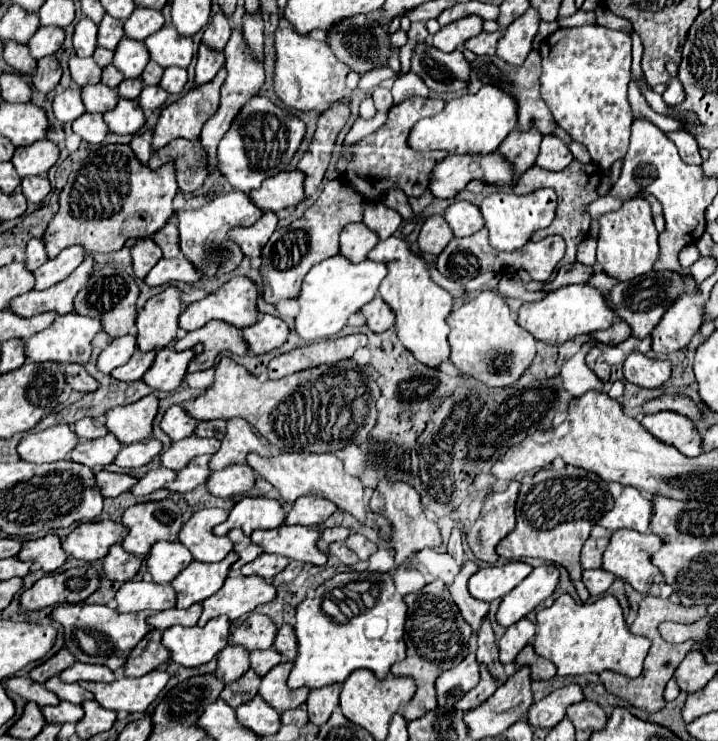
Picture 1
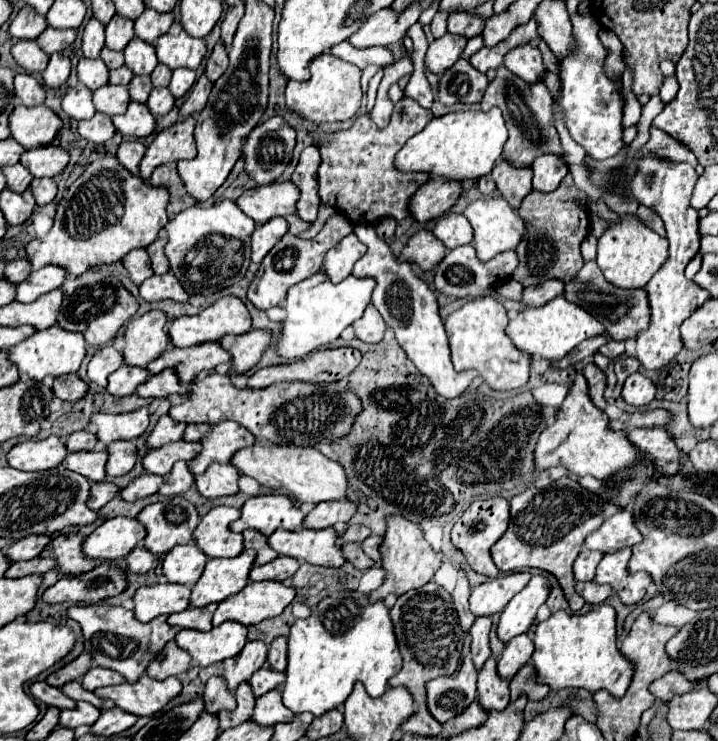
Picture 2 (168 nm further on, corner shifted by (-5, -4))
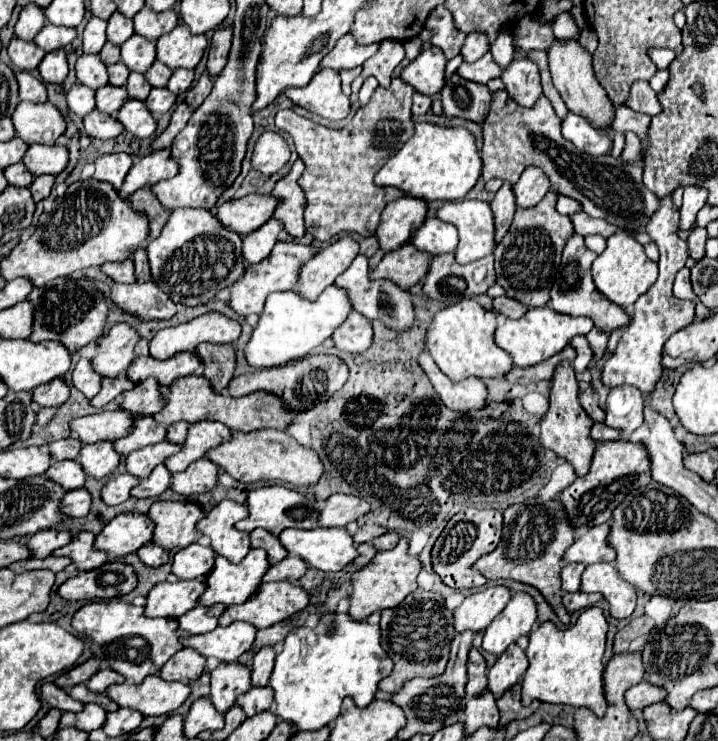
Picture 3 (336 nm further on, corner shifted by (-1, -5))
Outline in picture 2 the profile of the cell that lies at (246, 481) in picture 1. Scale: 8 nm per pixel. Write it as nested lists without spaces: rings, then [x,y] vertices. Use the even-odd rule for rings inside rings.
[[[213,463],[205,473],[195,475],[195,487],[203,497],[235,495],[239,491],[237,479],[239,471],[231,463]]]

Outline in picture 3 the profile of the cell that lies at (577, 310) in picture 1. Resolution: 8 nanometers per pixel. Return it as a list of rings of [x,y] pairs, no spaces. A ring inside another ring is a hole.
[[[541,306],[541,308],[531,308],[523,318],[517,320],[507,318],[495,330],[495,342],[513,356],[515,366],[535,366],[561,352],[575,336],[591,332],[591,328],[593,328],[593,320],[587,316],[579,316],[579,318],[565,316],[549,306]]]

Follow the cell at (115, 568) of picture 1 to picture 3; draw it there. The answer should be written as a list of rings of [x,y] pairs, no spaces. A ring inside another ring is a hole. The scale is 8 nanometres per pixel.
[[[157,544],[141,546],[137,550],[137,556],[145,566],[151,566],[151,568],[157,568],[157,566],[161,566],[161,564],[165,564],[169,560],[169,554],[165,552],[165,548],[161,548]]]

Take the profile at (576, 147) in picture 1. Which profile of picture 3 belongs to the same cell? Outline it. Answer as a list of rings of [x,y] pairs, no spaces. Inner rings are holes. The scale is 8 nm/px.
[[[625,102],[619,104],[619,108],[615,106],[615,118],[613,118],[612,130],[637,132],[639,138],[641,138],[641,144],[647,144],[647,124],[651,124],[651,116],[639,114],[639,112],[631,110]]]

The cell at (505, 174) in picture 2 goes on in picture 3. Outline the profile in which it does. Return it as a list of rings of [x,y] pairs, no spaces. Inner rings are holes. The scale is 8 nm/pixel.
[[[503,182],[503,186],[497,190],[491,202],[491,210],[495,216],[495,240],[499,242],[507,234],[515,214],[515,196],[511,192],[511,184]]]

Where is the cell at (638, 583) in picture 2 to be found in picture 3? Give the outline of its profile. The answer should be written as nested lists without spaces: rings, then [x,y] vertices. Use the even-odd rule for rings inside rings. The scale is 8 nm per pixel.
[[[591,564],[581,578],[583,592],[601,592],[611,604],[613,618],[629,618],[637,604],[635,586],[627,584],[613,564]]]

